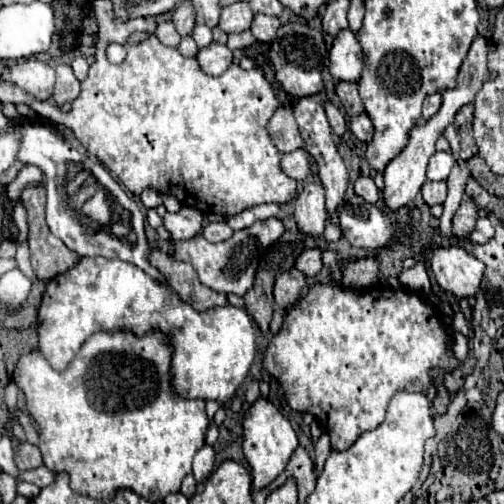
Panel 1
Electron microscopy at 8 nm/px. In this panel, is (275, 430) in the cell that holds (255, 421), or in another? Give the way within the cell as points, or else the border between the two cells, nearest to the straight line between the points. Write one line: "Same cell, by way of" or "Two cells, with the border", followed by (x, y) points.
Same cell, by way of (273, 422)

